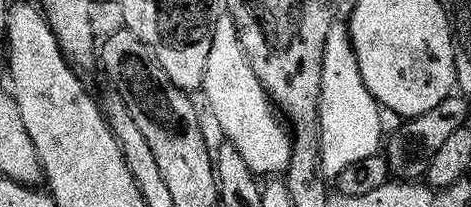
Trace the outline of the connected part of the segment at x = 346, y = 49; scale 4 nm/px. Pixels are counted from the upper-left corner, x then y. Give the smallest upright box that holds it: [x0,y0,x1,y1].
[320,22,386,177]

